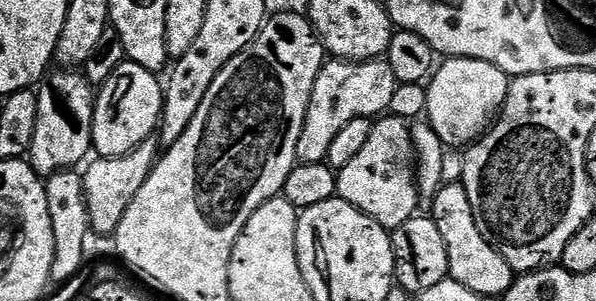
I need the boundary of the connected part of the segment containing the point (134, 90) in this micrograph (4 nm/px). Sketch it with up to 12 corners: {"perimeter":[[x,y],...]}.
{"perimeter":[[124,60],[95,99],[94,153],[125,156],[156,133],[164,87]]}

